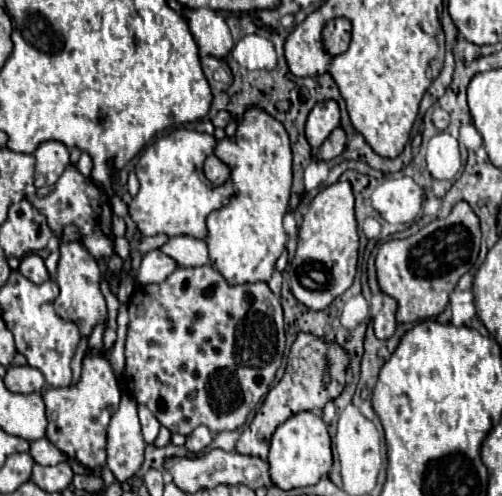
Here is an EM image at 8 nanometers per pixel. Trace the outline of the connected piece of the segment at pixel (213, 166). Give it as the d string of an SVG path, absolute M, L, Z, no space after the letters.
M214 154L206 158L204 172L206 172L208 180L212 180L214 184L222 184L222 182L226 182L230 178L230 166L226 166L224 162L220 162Z

